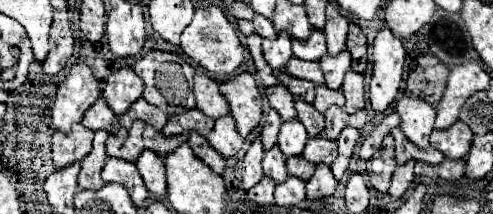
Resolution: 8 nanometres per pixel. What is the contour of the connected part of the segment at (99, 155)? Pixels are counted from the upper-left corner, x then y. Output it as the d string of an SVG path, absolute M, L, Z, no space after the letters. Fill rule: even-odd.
M103 129L95 131L93 149L81 161L81 173L79 173L79 179L77 179L81 189L99 189L103 185L101 169L103 169L105 159L107 159L107 151L105 151L107 137L109 137L107 131L103 131Z

